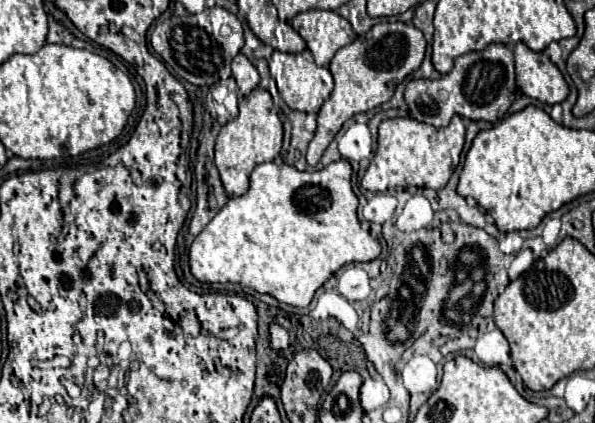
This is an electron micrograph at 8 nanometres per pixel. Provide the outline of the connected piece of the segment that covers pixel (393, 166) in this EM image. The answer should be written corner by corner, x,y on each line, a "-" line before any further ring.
455,115
451,119
451,123
447,127
433,127
421,121
415,121
411,117
393,117
393,119
385,119
379,125
379,147
375,151
375,157
369,165
369,169
365,171
363,179
361,179
361,187
369,189
369,191
391,191
391,189
407,189
411,185
415,187
429,187
429,189
441,189
443,185
447,185
453,169
459,165
459,155
463,149
463,141
465,141
465,123
459,115

